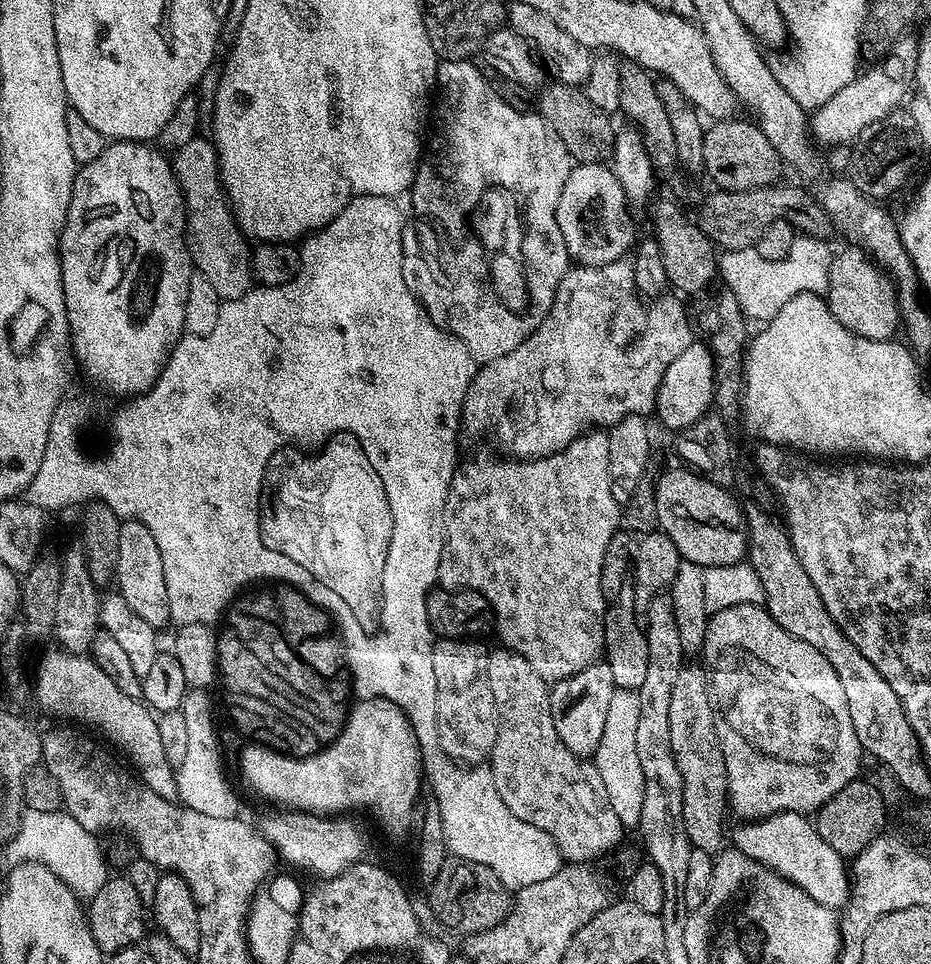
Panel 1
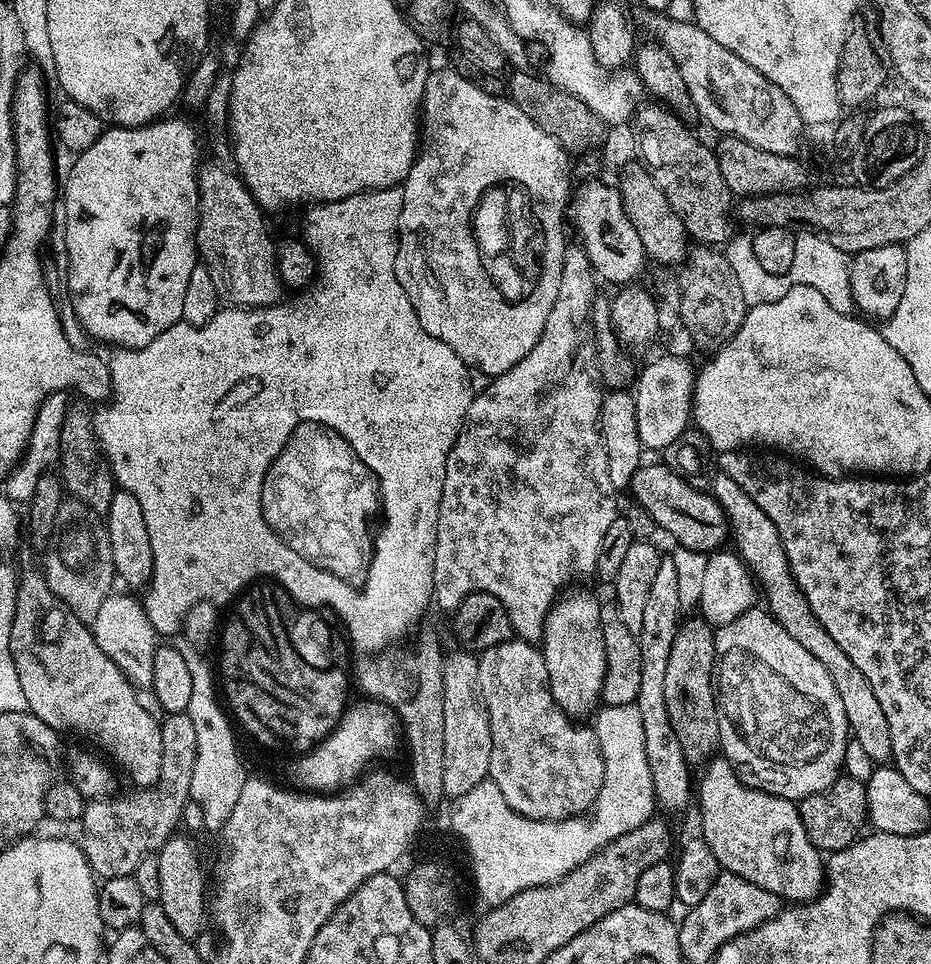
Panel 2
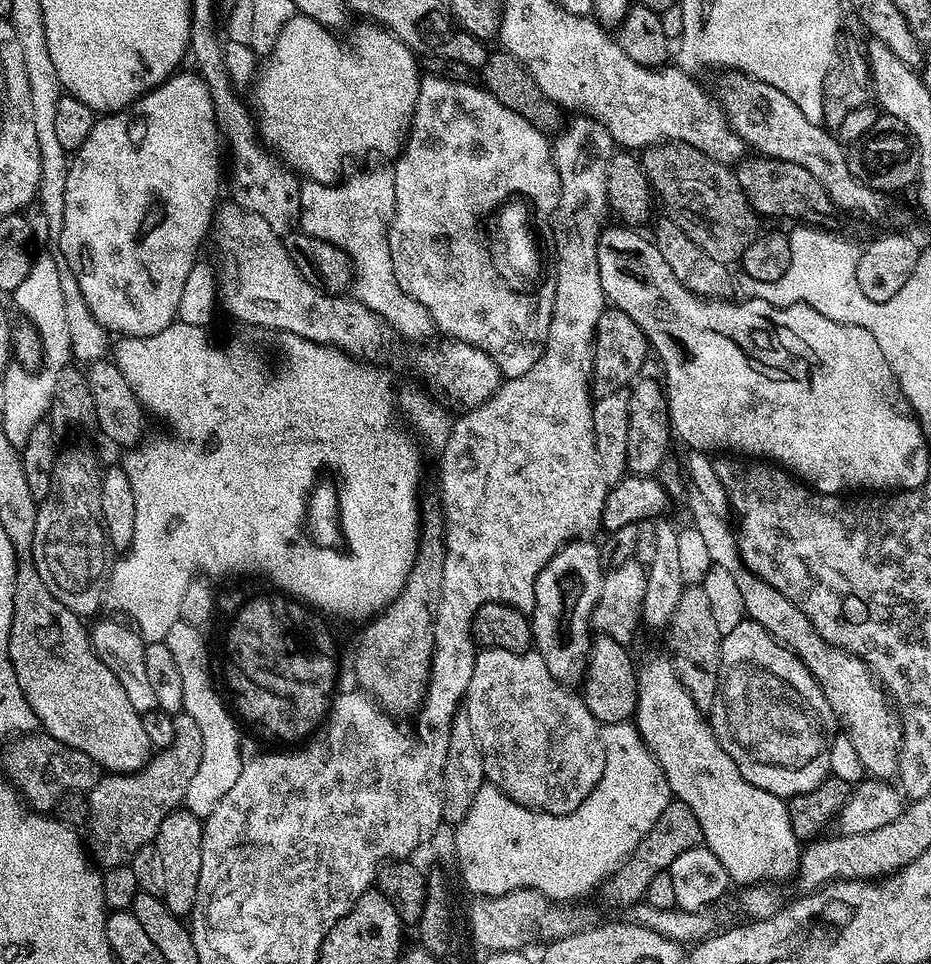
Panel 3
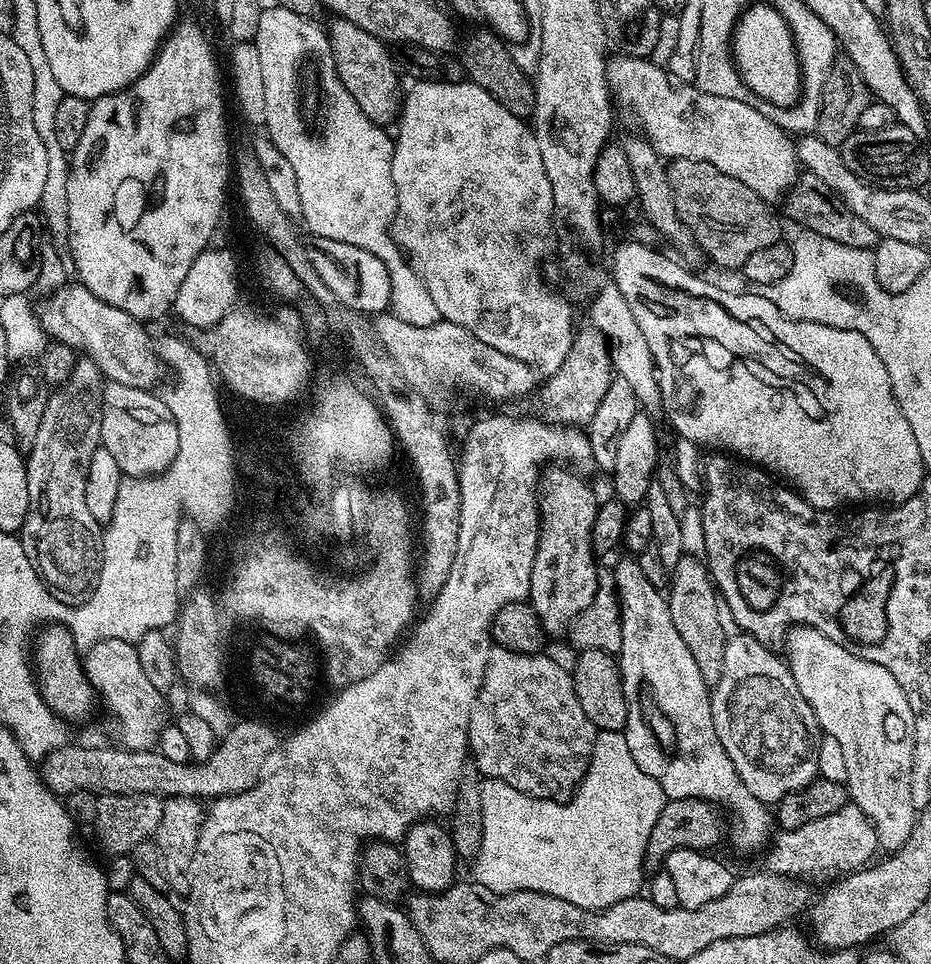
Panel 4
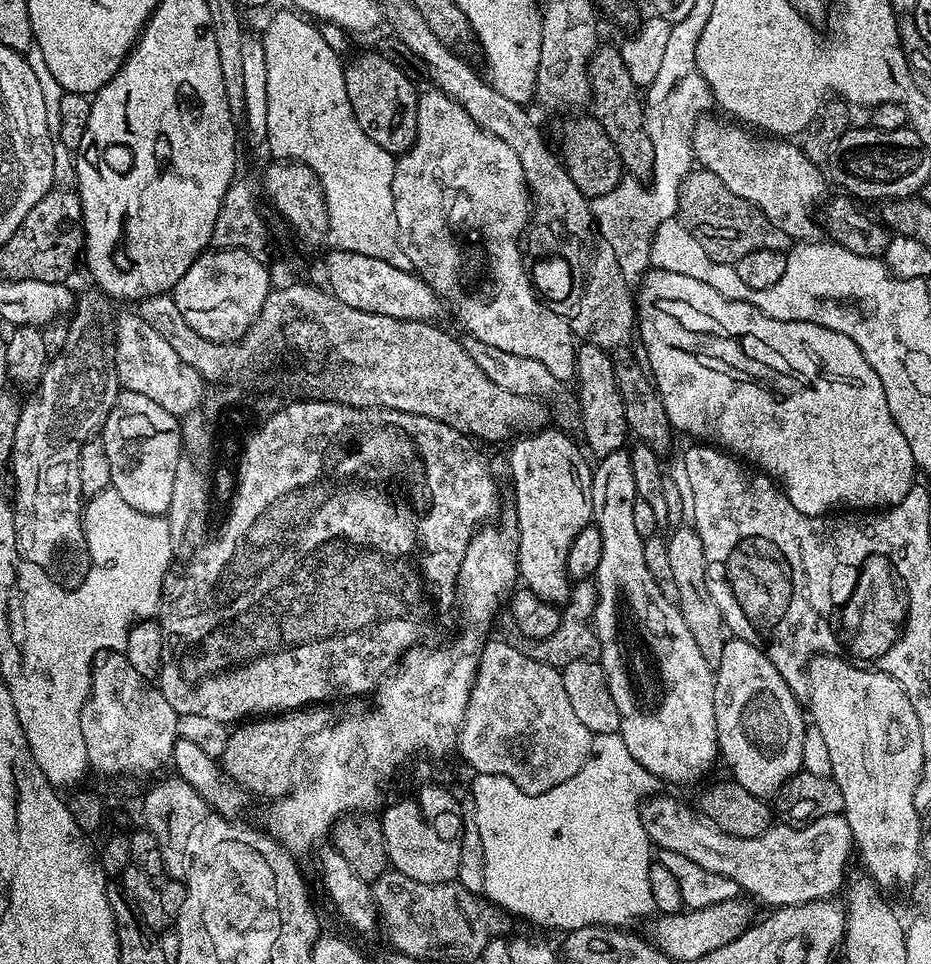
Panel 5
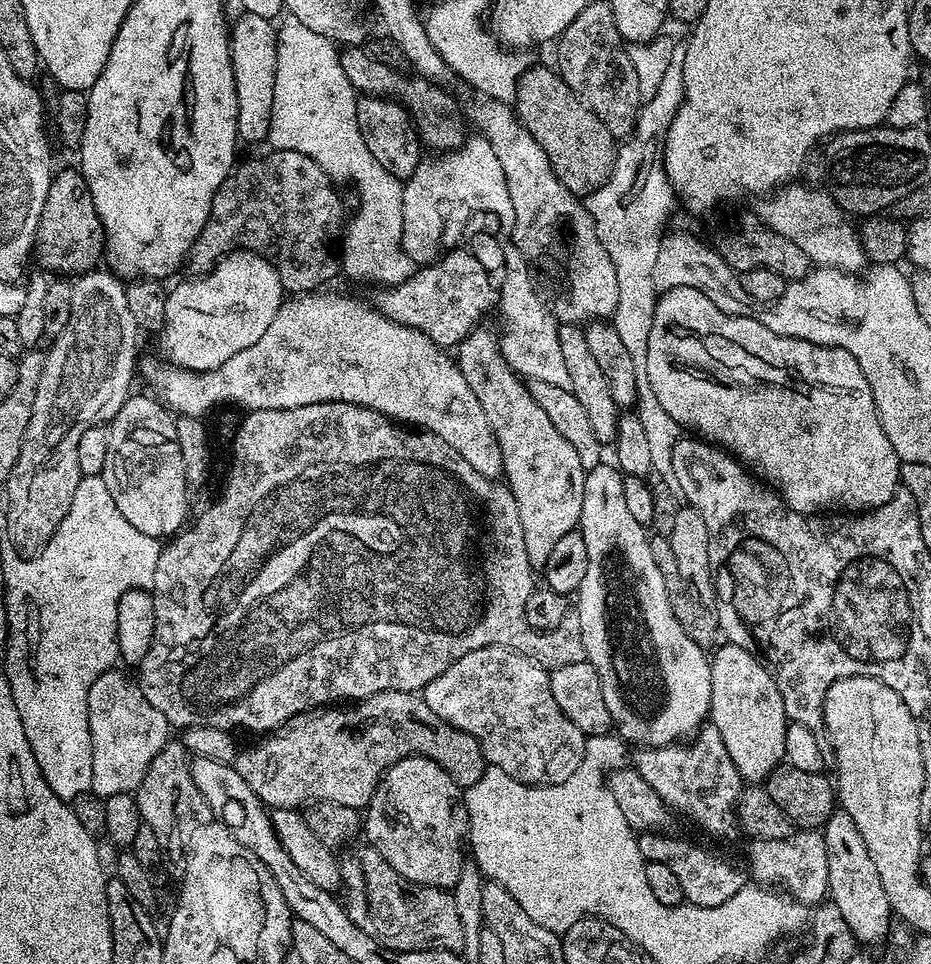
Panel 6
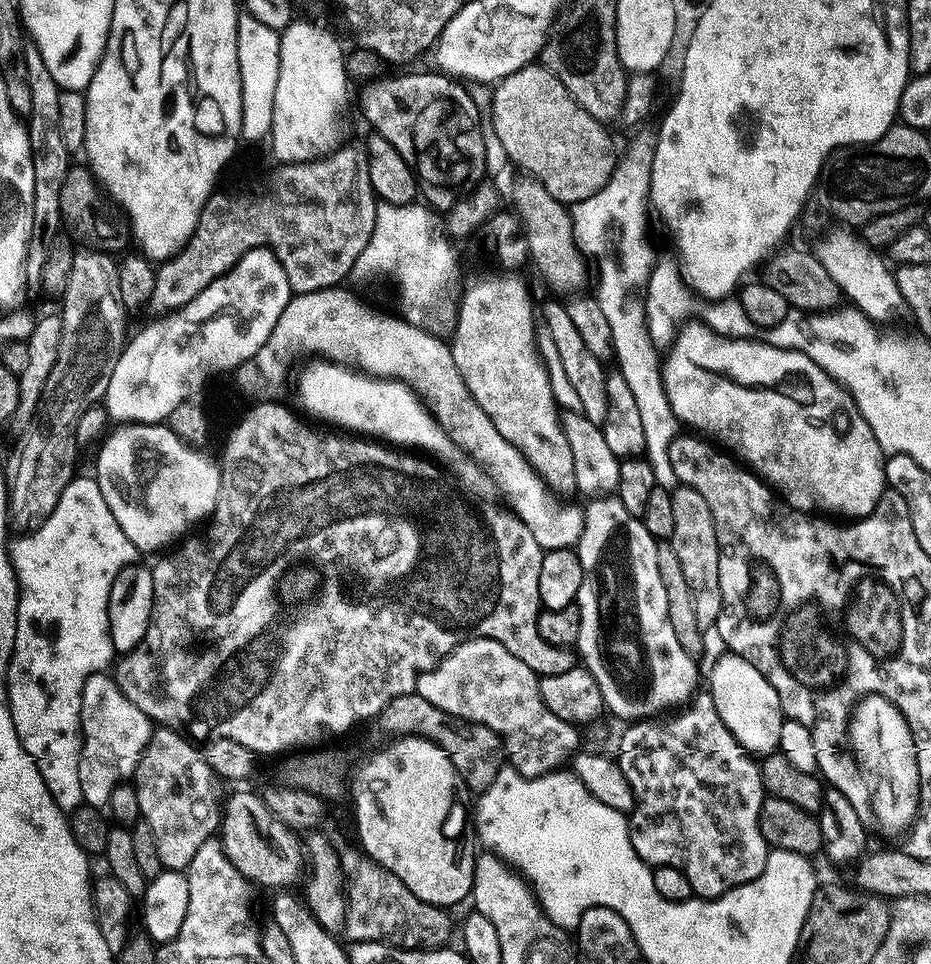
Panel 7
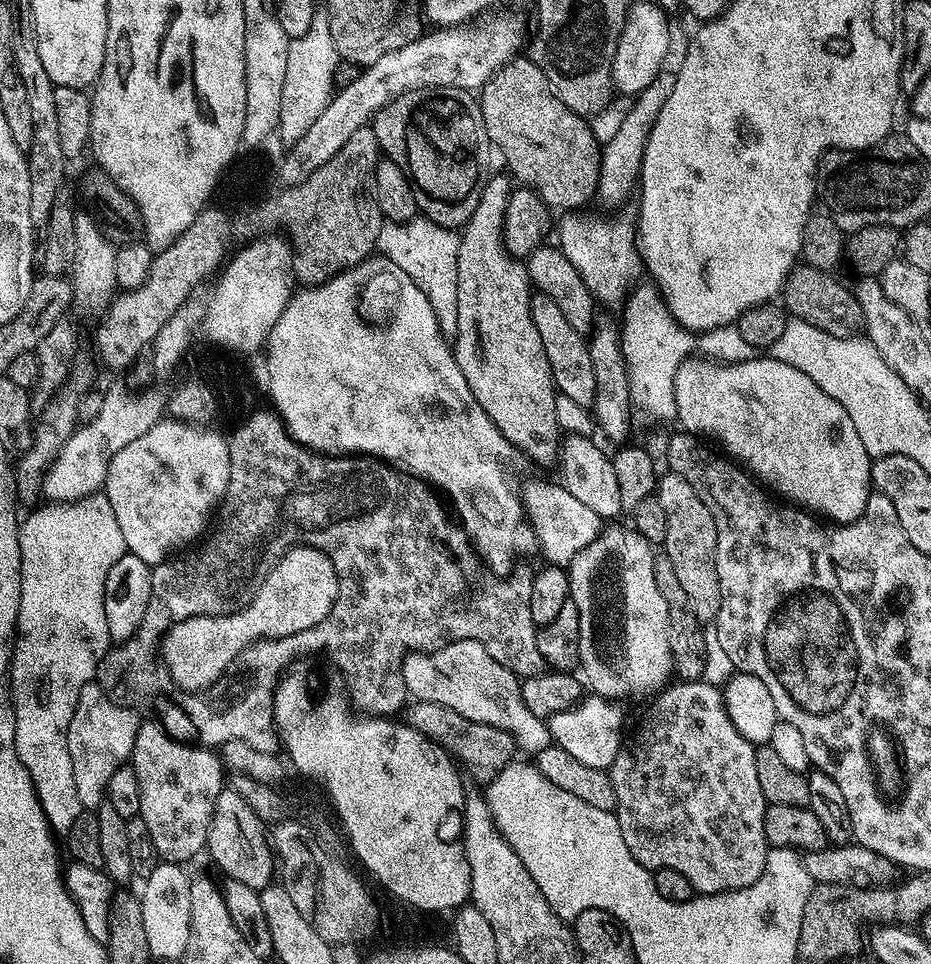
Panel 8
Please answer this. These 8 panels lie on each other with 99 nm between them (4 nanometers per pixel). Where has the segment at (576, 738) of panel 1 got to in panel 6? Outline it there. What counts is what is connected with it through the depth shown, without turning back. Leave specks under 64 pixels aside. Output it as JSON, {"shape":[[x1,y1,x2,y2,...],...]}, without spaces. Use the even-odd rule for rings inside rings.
{"shape":[[477,326,458,346,458,363,470,390,482,402,482,410,486,410,486,418,496,436,498,446,502,450,504,463,503,477,512,492,518,506,518,518,522,518,522,536,526,538,526,554,530,558,533,569,543,569,550,558,550,550,565,534,577,531,582,514,582,498,584,497,584,477,586,471,574,447,558,434,557,427,550,422,549,415,538,406,531,397,527,383,512,370,500,352,500,341,497,333,492,333,485,326]]}

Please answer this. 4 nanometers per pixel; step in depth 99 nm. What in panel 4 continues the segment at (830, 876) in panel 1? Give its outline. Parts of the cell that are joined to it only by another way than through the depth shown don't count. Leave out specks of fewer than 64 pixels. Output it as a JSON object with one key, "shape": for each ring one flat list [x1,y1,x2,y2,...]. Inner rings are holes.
{"shape":[[628,558,632,560,620,560,617,564,614,564,614,571,616,574,616,595,620,597,620,630,622,636,622,646,620,647,618,653,618,663,620,665,620,678,622,682,622,690,624,691,624,697,626,698,626,710,628,713,626,714,626,726,624,727,624,737,626,738,626,746,630,746,630,754,634,754,634,762,638,762,638,766,642,766,642,770,646,770,646,774,650,774,650,778,654,778,654,782,658,782,662,786,662,790,664,791,665,797,668,800,681,800,682,798,686,798,687,796,693,796,694,798,698,798,699,800,709,800,710,803,723,806,725,809,726,807,732,811,732,820,730,816,730,823,727,825,726,828,726,836,727,839,730,841,732,839,732,844,734,847,737,848,740,852,756,852,765,847,769,843,770,837,773,835,774,832,774,816,773,813,770,811,769,805,763,804,761,800,758,798,754,798,754,794,750,794,750,790,746,790,746,786,741,782,738,778,738,770,734,766,734,762,730,762,730,758,726,754,726,750,722,746,722,742,718,742,718,734,714,730,714,718,712,717,712,697,710,695,710,685,704,681,702,678,702,674,698,674,698,666,694,663,694,658,690,655,689,648,686,647,686,642,682,642,682,638,678,635,678,629,675,628,674,622,670,618,670,610,668,609,668,601,666,599,665,593,661,591,657,585,651,584,650,581,646,578,646,574,642,574,642,570,640,569,640,562,639,559,636,558]]}

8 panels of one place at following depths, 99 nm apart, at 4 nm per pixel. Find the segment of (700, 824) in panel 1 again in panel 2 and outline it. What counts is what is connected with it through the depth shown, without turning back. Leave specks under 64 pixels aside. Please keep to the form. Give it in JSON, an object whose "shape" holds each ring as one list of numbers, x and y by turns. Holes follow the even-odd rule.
{"shape":[[703,618,685,619,674,638,670,662,666,665,666,710,678,734,682,754,689,765,703,766,717,755,720,727,716,709,717,689,714,687,716,667,716,634]]}

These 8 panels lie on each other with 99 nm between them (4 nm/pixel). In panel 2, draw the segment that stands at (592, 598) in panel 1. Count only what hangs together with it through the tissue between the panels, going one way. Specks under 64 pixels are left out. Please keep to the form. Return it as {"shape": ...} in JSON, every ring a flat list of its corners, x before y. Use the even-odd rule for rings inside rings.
{"shape":[[569,243,564,250,564,257,562,258,562,286,558,286,558,298,554,298,554,310,550,310,550,318,546,318,546,326,544,333,540,336,539,342,534,346,534,350,530,350,530,354,526,354,526,358,522,358,522,362,518,362,518,366,514,366,510,371,502,373,500,376,493,376,487,381,488,385,484,389,477,391,472,397,472,405,464,419,464,425,460,427,458,438,454,442,454,446,450,450,450,454,446,458,446,478,442,478,442,498,440,499,440,509,438,510,438,538,434,546,434,582,432,583,432,599,435,607,439,607,445,614,455,612,461,602,472,592,489,592,494,594,494,598,500,600,500,605,508,611,508,617,512,622,513,633,521,640,529,642,540,642,544,639,544,623,548,617,548,612,551,610,553,604,556,603,558,597,561,595,564,583,567,582,571,576,592,576,596,570,596,563,598,562,598,550,602,547,602,538,606,535,606,530,610,526,610,522,614,522,618,515,616,509,616,496,618,490,614,486,614,482,610,482,610,474,606,470,606,446,602,446,602,438,600,437,600,407,605,398,605,393,600,392,600,384,602,385,602,372,598,367,598,348,594,343,593,333,590,331,590,320,588,324,588,315,592,312,592,299,596,296,596,284,598,285,598,277,592,270,592,263,586,254,586,250,579,243]]}

